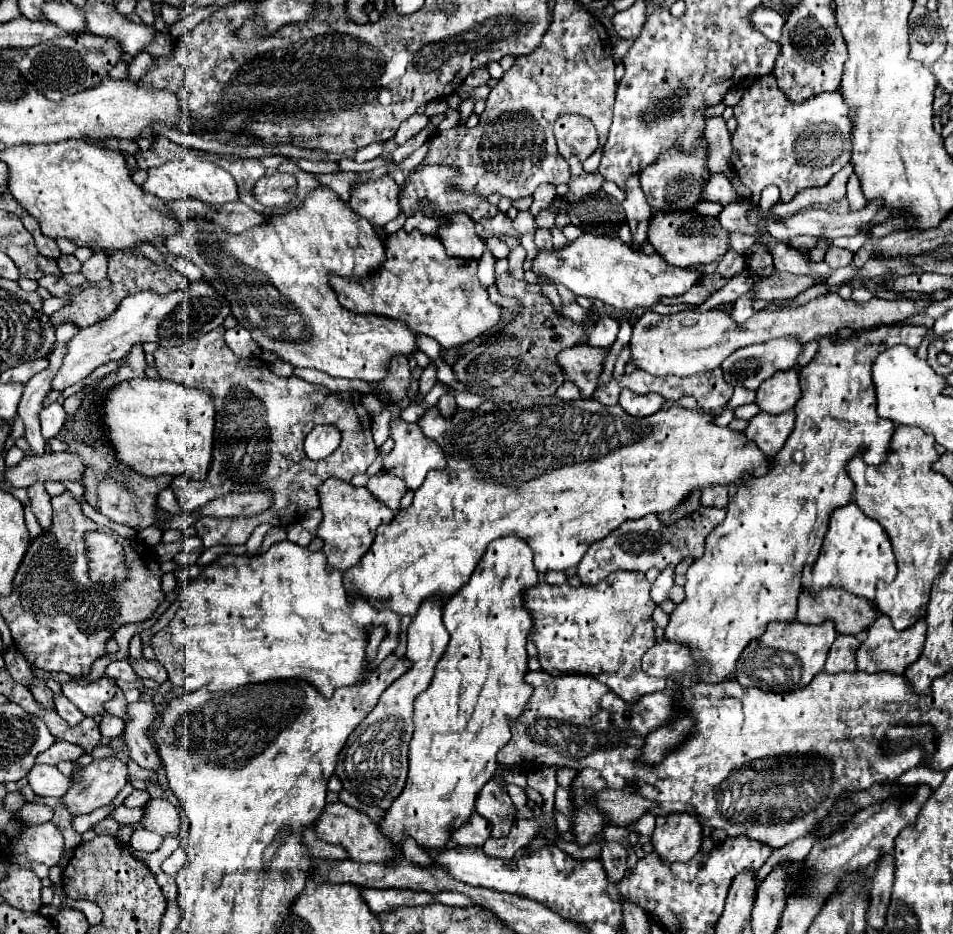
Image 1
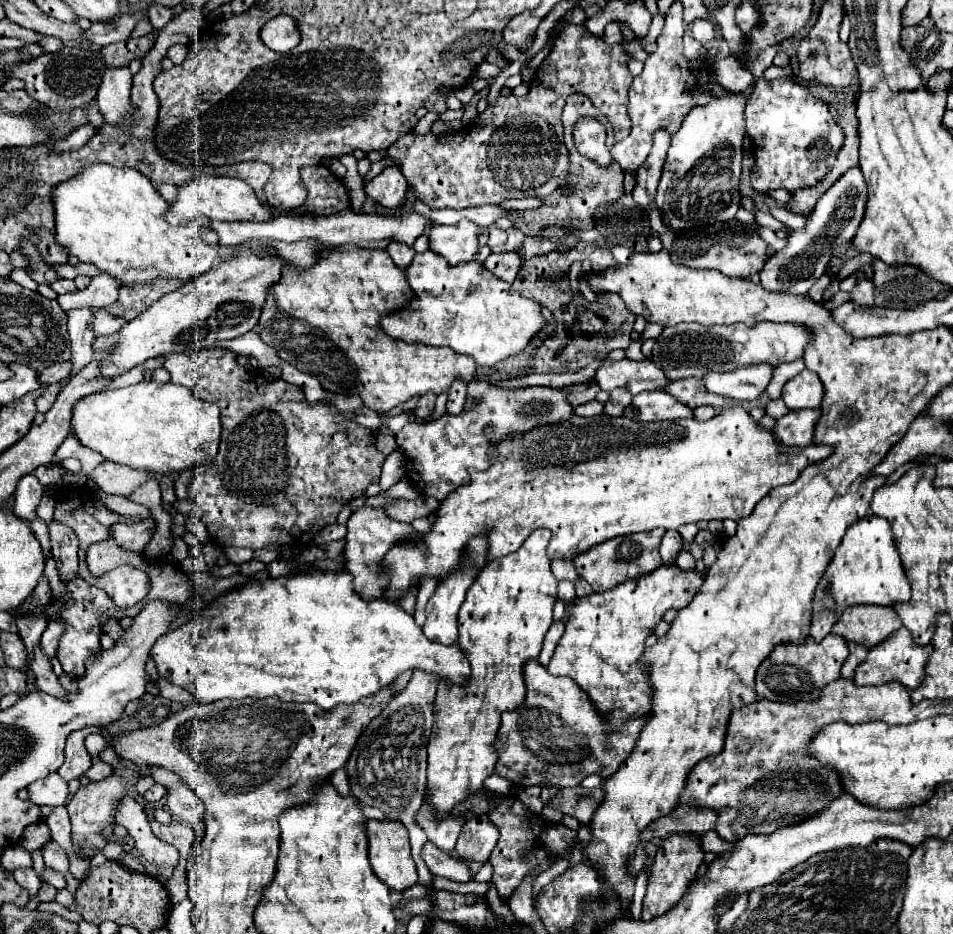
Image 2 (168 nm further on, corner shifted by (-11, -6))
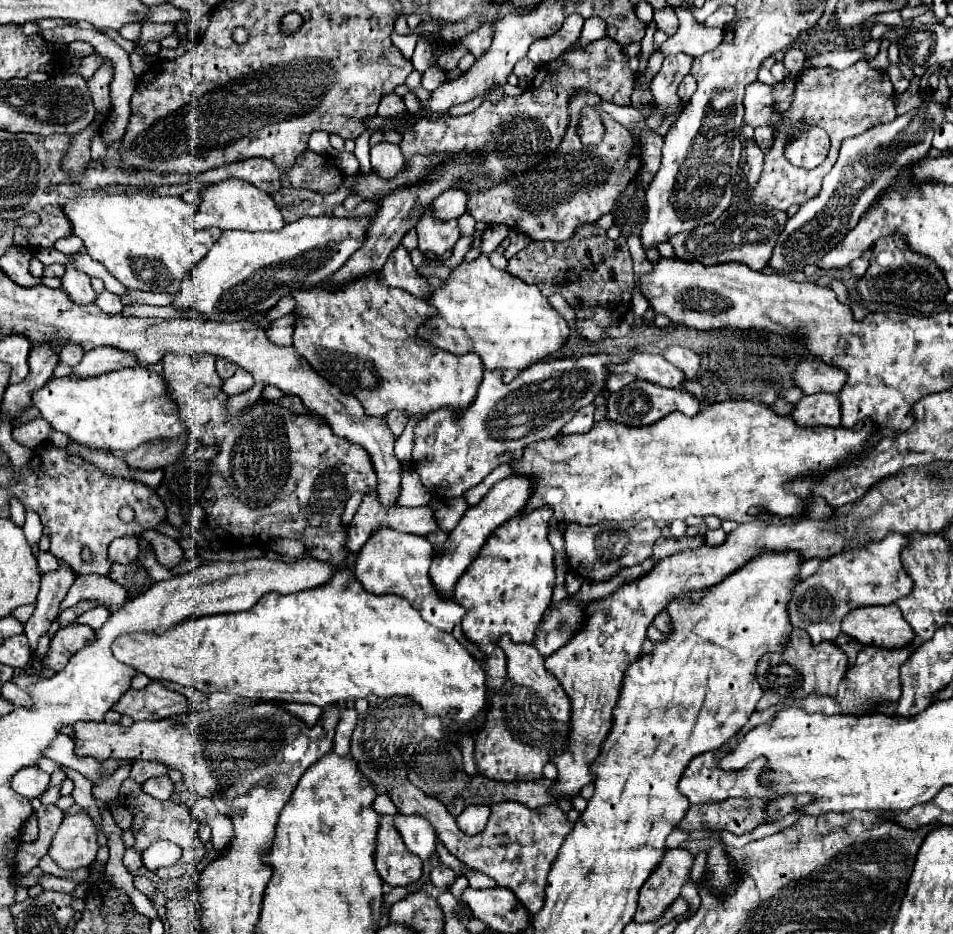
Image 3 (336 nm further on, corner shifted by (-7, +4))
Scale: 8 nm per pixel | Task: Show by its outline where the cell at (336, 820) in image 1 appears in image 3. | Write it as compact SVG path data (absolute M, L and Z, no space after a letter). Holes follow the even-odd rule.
M384 815L380 821L376 869L382 881L390 887L408 887L424 875L422 859L406 849L402 837L398 837L398 831L394 829L390 815Z

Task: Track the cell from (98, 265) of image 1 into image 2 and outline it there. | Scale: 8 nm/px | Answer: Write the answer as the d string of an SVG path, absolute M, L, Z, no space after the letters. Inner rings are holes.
M98 273L92 277L90 285L84 291L76 291L72 295L58 295L58 305L64 311L72 311L78 307L90 307L90 309L102 309L104 305L110 305L118 299L118 287L120 281L116 277L110 277L108 273Z

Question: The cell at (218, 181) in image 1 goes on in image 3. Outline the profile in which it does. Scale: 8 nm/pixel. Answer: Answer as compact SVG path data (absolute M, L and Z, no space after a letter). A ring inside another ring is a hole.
M220 181L212 183L202 191L202 203L196 209L198 229L218 227L220 231L242 229L242 231L280 231L286 223L282 219L280 209L272 201L270 195L262 193L262 189L254 189L254 185L246 185L244 181Z

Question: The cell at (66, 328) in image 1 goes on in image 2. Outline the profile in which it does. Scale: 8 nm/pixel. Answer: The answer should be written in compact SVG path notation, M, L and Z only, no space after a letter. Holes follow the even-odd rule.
M98 309L94 311L94 319L92 319L92 329L94 329L94 335L112 335L118 331L118 327L122 327L126 321L120 319L120 317L114 317L110 313L106 313L104 309Z

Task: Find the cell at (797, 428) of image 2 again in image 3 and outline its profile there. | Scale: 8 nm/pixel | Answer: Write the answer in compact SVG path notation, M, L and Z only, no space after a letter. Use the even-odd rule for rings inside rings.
M806 395L796 403L792 419L798 425L822 425L822 427L840 427L840 401L838 395Z

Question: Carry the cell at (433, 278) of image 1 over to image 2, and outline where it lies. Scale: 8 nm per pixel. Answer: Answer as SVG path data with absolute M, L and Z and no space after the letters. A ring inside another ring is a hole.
M426 251L422 255L414 255L412 263L406 267L406 279L414 291L414 297L410 303L400 309L384 315L380 319L382 329L396 339L402 339L406 343L426 343L426 345L442 345L450 347L456 353L470 355L478 365L492 367L494 363L522 351L528 343L528 339L546 325L544 317L540 315L540 305L532 299L522 297L518 291L512 289L510 283L496 277L486 265L480 265L478 261L470 261L468 267L452 269L448 261L434 253Z

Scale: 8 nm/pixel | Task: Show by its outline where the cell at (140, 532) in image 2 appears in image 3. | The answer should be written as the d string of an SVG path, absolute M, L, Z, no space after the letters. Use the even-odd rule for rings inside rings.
M124 537L116 539L108 545L108 561L110 563L120 563L120 565L130 565L136 561L140 553L138 547L138 537Z

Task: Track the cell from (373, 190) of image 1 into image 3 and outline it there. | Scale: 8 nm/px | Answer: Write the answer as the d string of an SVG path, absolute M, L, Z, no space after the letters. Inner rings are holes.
M378 143L370 149L370 161L380 177L396 177L404 165L404 155L394 143Z

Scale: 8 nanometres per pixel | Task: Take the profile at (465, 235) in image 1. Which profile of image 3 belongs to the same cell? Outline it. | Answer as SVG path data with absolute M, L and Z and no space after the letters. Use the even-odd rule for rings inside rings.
M426 211L418 225L418 247L422 253L432 253L436 257L444 255L448 249L454 247L454 243L458 241L460 233L458 233L458 223L456 221L438 221L434 217L430 217L430 213Z

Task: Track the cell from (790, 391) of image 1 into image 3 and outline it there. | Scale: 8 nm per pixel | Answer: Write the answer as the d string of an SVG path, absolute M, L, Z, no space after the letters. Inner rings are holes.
M822 359L802 361L796 367L794 381L806 393L838 393L846 383L846 373L834 365L826 365Z

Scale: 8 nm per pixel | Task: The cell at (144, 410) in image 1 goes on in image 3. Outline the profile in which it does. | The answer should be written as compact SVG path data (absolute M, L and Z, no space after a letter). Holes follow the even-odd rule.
M124 367L84 379L72 373L62 379L52 377L42 389L32 393L32 405L38 407L52 429L92 449L132 451L146 441L186 433L186 425L182 425L170 393L166 393L166 381L162 381L160 373L144 367Z

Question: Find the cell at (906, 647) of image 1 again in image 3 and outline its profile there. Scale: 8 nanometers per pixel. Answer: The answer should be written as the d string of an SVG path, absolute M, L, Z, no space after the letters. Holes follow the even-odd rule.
M862 647L858 653L854 665L846 671L846 677L842 677L838 685L838 695L836 703L840 705L842 715L866 715L872 707L880 703L894 703L900 697L900 681L898 681L898 671L900 665L912 655L914 647L910 649L898 649L898 651L888 651L888 649L878 649L878 647Z

